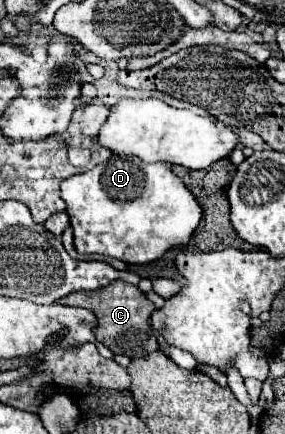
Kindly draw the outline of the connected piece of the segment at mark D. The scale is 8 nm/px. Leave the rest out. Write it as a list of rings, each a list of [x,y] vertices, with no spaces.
[[[113,154],[107,162],[97,164],[95,168],[75,174],[61,182],[61,198],[67,204],[67,214],[75,234],[75,248],[81,254],[105,254],[127,264],[149,264],[161,258],[173,246],[185,246],[191,240],[191,234],[201,222],[201,206],[187,186],[173,174],[171,166],[165,162],[145,164],[137,156]]]

